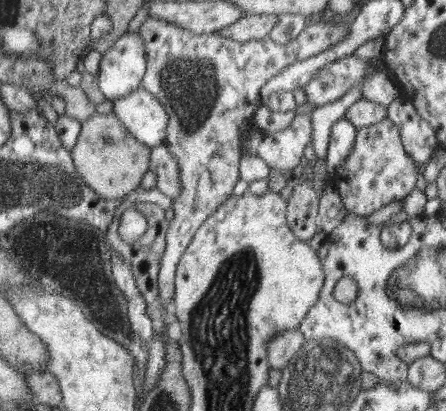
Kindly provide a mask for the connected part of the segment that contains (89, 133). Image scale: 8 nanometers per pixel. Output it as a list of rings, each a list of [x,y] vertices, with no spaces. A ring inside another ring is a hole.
[[[95,113],[82,123],[71,157],[84,183],[102,199],[123,200],[141,186],[150,166],[151,147],[138,142],[114,114]]]

